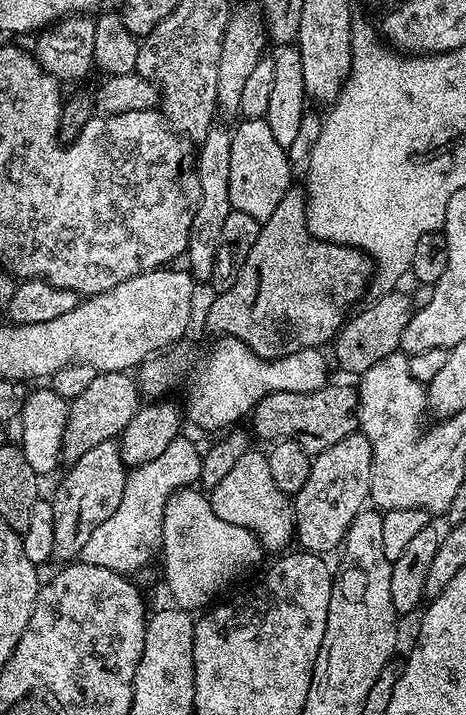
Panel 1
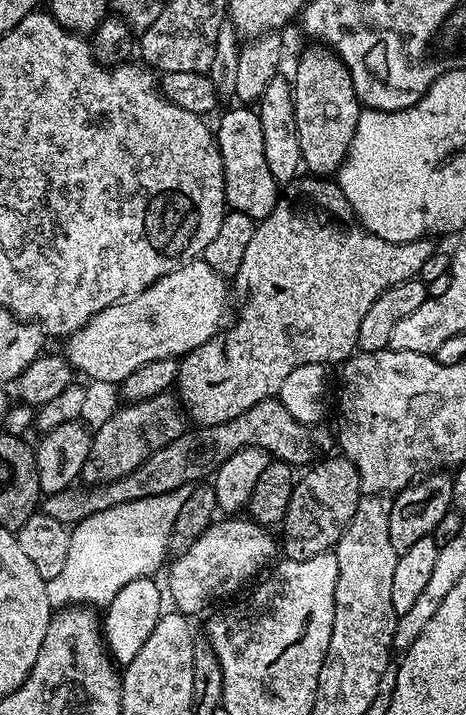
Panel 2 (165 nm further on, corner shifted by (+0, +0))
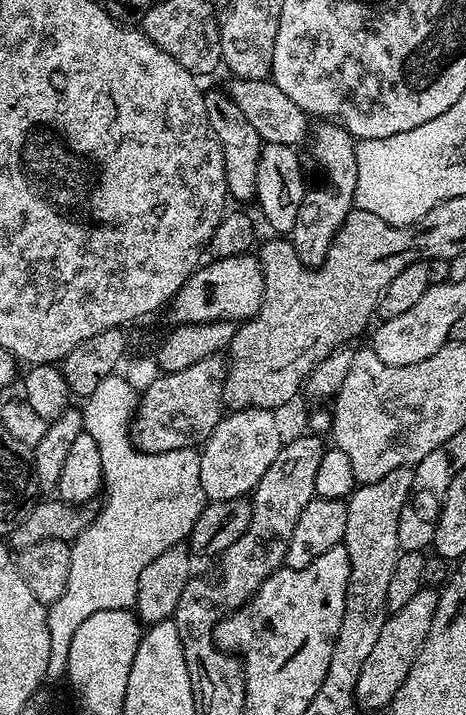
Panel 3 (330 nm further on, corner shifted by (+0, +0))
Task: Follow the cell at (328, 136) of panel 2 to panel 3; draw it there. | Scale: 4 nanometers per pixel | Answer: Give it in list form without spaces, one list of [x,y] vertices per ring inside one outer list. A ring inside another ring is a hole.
[[[320,122],[315,125],[310,136],[312,156],[318,167],[324,170],[324,181],[320,188],[309,187],[304,193],[304,201],[298,210],[296,224],[290,233],[290,239],[298,258],[308,268],[318,268],[328,257],[330,246],[344,224],[348,213],[353,211],[358,182],[356,165],[357,141],[340,124]]]

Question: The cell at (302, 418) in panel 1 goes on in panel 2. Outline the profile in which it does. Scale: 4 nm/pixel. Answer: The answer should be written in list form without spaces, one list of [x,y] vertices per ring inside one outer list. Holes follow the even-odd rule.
[[[280,398],[263,400],[258,402],[258,406],[250,406],[246,414],[230,418],[230,422],[222,422],[218,426],[196,426],[186,430],[178,438],[174,438],[174,442],[162,446],[162,450],[151,452],[137,468],[130,470],[130,474],[114,482],[73,486],[53,496],[44,496],[42,510],[50,514],[50,518],[58,518],[58,522],[65,526],[75,526],[102,510],[110,510],[126,502],[138,502],[138,498],[154,498],[167,492],[178,492],[197,482],[207,481],[222,466],[222,462],[226,462],[226,458],[238,454],[238,450],[243,448],[261,448],[269,457],[284,460],[293,466],[308,466],[319,461],[322,454],[329,451],[327,448],[331,444],[333,447],[333,433],[331,436],[322,427],[300,422],[287,412]]]

